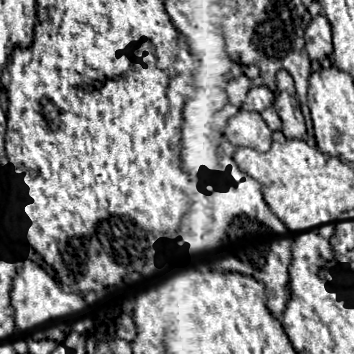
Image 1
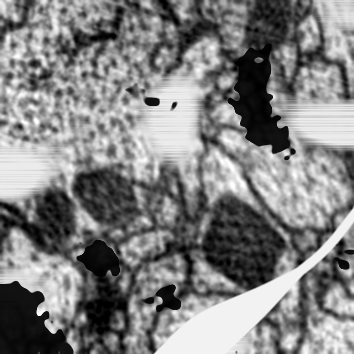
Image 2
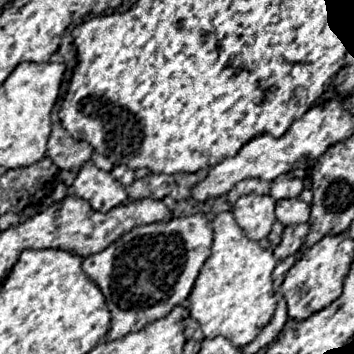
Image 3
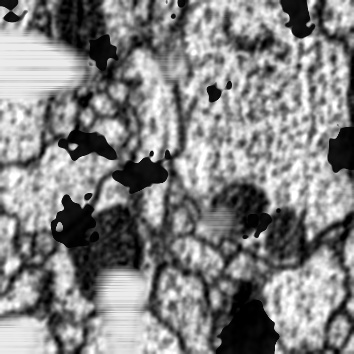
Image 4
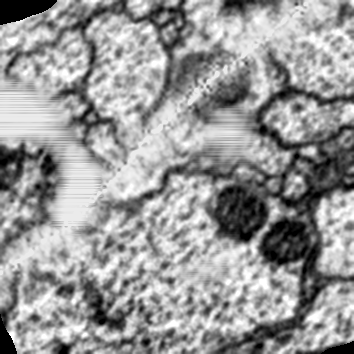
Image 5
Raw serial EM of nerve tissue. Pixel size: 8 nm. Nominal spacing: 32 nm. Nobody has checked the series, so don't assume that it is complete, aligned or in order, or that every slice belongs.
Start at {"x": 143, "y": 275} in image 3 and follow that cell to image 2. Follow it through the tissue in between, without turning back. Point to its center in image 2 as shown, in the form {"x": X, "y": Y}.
{"x": 243, "y": 254}

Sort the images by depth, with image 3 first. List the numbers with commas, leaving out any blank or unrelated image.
3, 1, 2, 4, 5

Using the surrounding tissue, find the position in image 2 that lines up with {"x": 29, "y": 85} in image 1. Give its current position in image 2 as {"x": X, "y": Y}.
{"x": 18, "y": 54}

